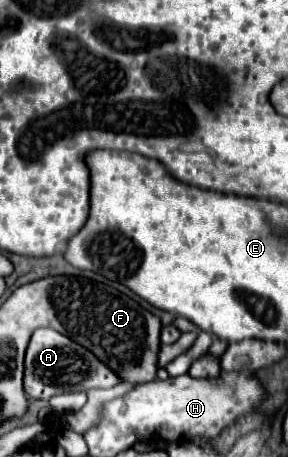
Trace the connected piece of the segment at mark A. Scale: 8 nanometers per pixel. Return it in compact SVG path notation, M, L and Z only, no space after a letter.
M52 328L34 330L28 350L26 350L26 370L24 370L24 390L34 400L48 400L60 392L74 390L92 390L92 388L110 388L118 384L120 378L108 370L94 354L84 350L80 344L72 342L64 334Z

